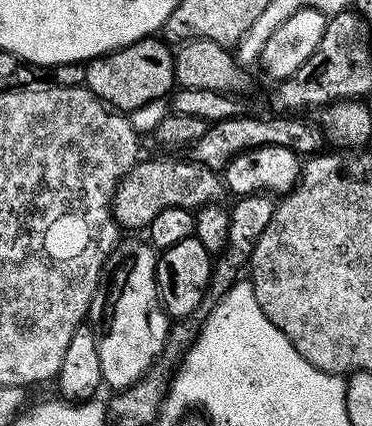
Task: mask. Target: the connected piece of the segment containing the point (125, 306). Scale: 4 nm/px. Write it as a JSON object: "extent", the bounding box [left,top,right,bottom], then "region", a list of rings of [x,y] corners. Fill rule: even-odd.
{"extent":[97,239,169,392],"region":[[[122,239],[117,245],[113,252],[114,257],[119,258],[120,262],[125,264],[127,263],[127,267],[123,270],[123,279],[119,282],[119,291],[115,294],[115,307],[111,310],[111,315],[107,318],[107,327],[104,328],[103,334],[98,335],[97,338],[97,356],[101,356],[101,372],[103,373],[103,381],[109,387],[112,386],[112,391],[118,392],[121,390],[128,390],[132,384],[135,382],[140,382],[141,379],[156,365],[155,357],[160,353],[161,355],[164,353],[166,344],[167,344],[167,335],[169,333],[169,319],[167,316],[166,310],[163,309],[163,302],[159,299],[159,289],[157,288],[156,282],[156,264],[158,262],[158,255],[154,250],[154,247],[149,245],[146,241],[139,242],[137,240],[126,240]]]}

